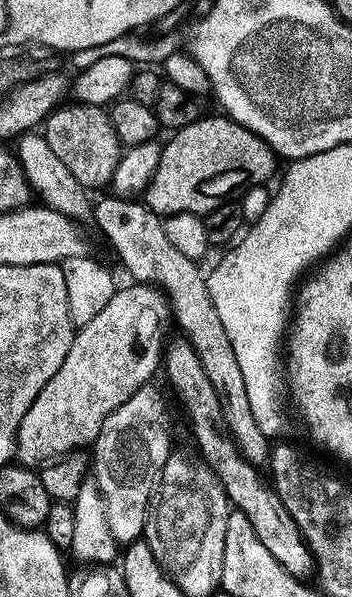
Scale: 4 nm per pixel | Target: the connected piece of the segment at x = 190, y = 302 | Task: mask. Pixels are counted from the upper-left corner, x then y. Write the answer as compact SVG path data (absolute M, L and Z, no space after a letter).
M131 197L110 198L103 199L100 203L98 200L93 207L93 220L99 226L100 233L111 242L124 269L135 278L132 280L150 281L165 292L174 322L175 319L179 322L179 327L183 330L180 332L190 341L197 357L201 357L201 369L205 369L213 389L217 389L221 413L229 425L239 452L253 464L266 464L272 444L261 425L257 425L253 409L249 409L249 393L245 393L245 377L241 377L241 365L237 365L237 356L233 353L233 345L229 345L225 325L221 325L221 317L217 317L204 272L199 272L200 264L182 255L169 242L169 236L163 228L163 219L151 212L146 203Z

